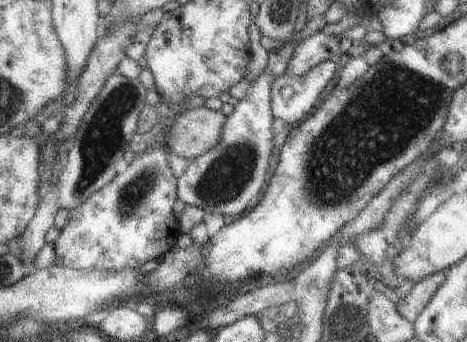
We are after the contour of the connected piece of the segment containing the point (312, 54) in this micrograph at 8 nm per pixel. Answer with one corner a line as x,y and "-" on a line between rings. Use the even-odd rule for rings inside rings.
322,30
310,34
306,40
302,40
298,46
294,46
294,54
288,60
284,74
302,76
324,60
330,60
330,58
336,60
340,56
338,44
340,44
340,38
328,36

